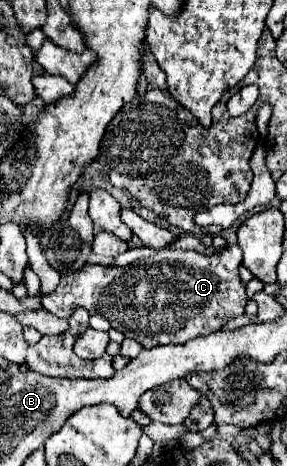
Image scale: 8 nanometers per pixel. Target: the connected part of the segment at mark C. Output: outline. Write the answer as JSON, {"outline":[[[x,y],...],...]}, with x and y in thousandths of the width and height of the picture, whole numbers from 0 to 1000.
{"outline":[[[561,534],[561,539],[547,539],[533,552],[519,552],[519,564],[512,564],[512,552],[505,552],[505,556],[463,560],[463,564],[443,569],[443,573],[296,569],[296,573],[275,577],[275,582],[233,582],[233,586],[220,586],[220,590],[213,590],[213,607],[199,612],[199,620],[192,620],[185,629],[171,629],[171,633],[150,633],[150,655],[157,655],[178,672],[192,672],[199,680],[220,680],[220,685],[240,680],[240,667],[247,667],[254,659],[296,659],[317,676],[352,676],[352,680],[366,680],[366,685],[387,693],[394,706],[422,710],[443,727],[484,732],[505,749],[547,745],[547,740],[575,740],[575,736],[617,736],[617,740],[624,740],[624,736],[652,736],[659,727],[679,727],[679,723],[693,723],[693,719],[728,719],[728,715],[742,715],[742,710],[763,710],[798,685],[819,685],[819,680],[833,680],[833,676],[854,672],[861,629],[854,629],[854,612],[840,607],[840,594],[833,594],[833,582],[826,582],[833,564],[840,564],[840,539],[833,539],[833,534],[819,534],[819,539],[777,539],[777,543],[756,543],[756,547],[700,547],[700,543],[686,543],[686,539],[645,539],[645,534]]]}

